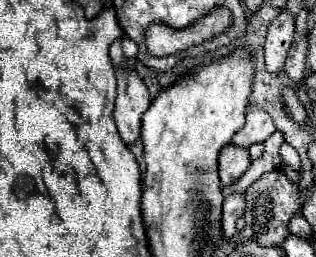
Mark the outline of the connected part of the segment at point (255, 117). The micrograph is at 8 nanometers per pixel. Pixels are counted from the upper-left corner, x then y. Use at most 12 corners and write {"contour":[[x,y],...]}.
{"contour":[[248,108],[232,144],[262,144],[276,126],[264,110]]}

